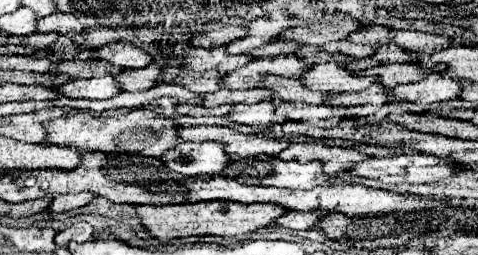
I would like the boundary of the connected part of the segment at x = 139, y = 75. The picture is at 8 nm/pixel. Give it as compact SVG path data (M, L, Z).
M148 63L146 67L142 69L126 69L124 73L118 73L114 75L118 81L118 85L122 85L124 91L144 91L144 89L150 89L156 85L156 79L160 77L162 73L162 67L158 67L156 63Z

